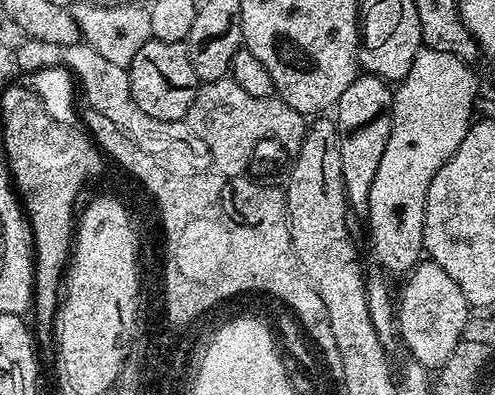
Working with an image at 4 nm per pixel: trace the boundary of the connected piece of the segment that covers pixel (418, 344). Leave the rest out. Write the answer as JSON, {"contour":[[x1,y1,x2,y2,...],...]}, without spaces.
{"contour":[[421,261,407,272,404,292,398,295,398,335,408,346,413,360,427,369,439,369,454,353,464,337,464,326,470,318,470,308,462,289,450,281,446,269,437,263]]}

